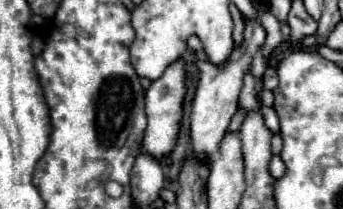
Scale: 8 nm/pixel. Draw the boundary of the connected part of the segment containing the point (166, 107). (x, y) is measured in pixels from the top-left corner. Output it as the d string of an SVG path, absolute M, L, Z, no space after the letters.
M178 58L146 90L148 126L144 130L144 138L142 138L142 144L140 144L140 148L142 148L144 154L160 160L162 156L168 156L174 150L176 140L178 140L178 132L180 132L180 122L182 122L184 94L186 94L186 62L182 58Z

